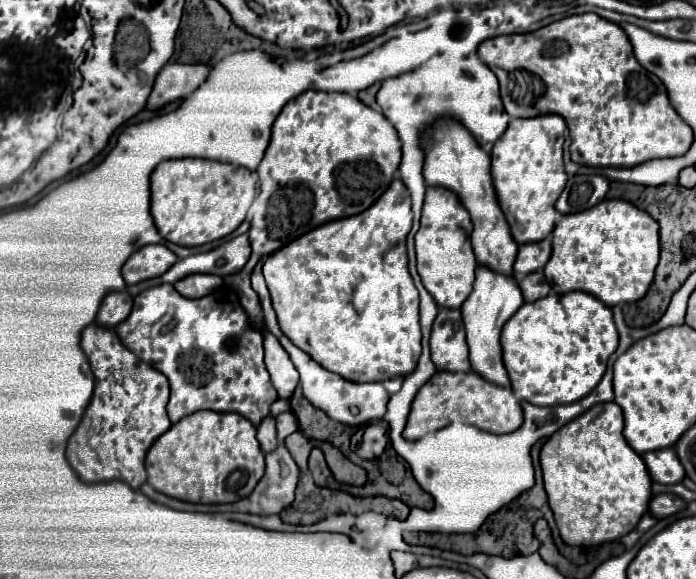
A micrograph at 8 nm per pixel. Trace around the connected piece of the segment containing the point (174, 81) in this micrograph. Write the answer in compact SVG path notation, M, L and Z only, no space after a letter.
M165 64L155 78L153 92L145 108L159 110L173 100L189 96L205 82L209 70L211 68L205 68L203 64Z

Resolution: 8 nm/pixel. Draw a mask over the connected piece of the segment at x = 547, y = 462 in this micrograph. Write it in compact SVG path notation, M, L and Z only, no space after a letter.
M603 402L603 404L597 404L593 406L591 410L587 410L585 414L581 414L579 418L571 420L569 424L565 424L561 430L557 430L545 444L543 444L543 450L541 450L541 468L543 468L543 480L545 480L545 490L547 490L547 496L549 496L549 506L555 514L555 522L557 522L557 528L559 528L559 534L563 538L565 544L569 546L597 546L597 544L603 544L603 542L611 542L611 540L617 540L625 534L629 534L641 520L641 516L649 510L649 500L651 500L651 476L649 476L649 470L643 462L643 458L633 452L633 448L627 444L625 436L623 436L623 412L621 408L615 404L615 402Z

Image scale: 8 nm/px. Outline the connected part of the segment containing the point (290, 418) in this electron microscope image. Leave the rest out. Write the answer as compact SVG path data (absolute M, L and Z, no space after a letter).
M285 412L285 414L279 414L277 418L277 438L283 442L289 434L297 432L299 424L297 424L297 418L291 414L291 412Z

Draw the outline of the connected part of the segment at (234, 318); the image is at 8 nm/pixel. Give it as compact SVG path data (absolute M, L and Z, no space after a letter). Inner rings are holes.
M171 284L153 286L135 298L133 312L115 328L115 332L131 352L167 376L171 384L167 414L173 424L197 410L213 410L241 414L251 420L253 426L259 426L261 420L269 416L271 404L277 400L277 390L263 364L263 336L249 326L247 314L231 290L217 290L205 298L191 300L181 296ZM229 338L235 338L235 348L227 346Z

